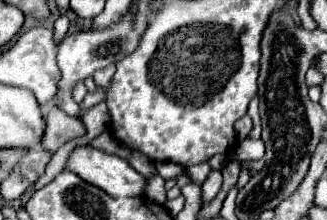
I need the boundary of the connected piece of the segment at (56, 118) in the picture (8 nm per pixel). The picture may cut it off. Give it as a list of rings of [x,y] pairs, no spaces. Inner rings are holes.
[[[51,105],[51,109],[47,109],[45,119],[47,119],[47,129],[45,129],[45,137],[41,141],[43,149],[49,149],[55,153],[67,141],[71,141],[79,135],[85,135],[85,127],[77,119],[67,117],[55,105]]]

